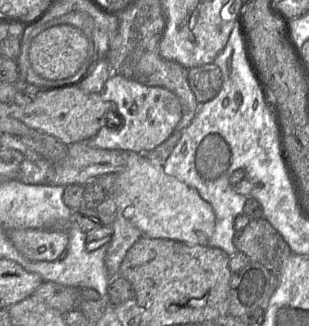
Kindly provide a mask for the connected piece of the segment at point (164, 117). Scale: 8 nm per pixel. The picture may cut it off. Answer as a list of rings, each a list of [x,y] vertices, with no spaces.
[[[116,73],[108,78],[100,95],[114,104],[121,125],[118,128],[104,126],[88,141],[99,149],[150,152],[172,134],[182,118],[181,104],[173,92],[160,86],[148,86],[126,79]]]

